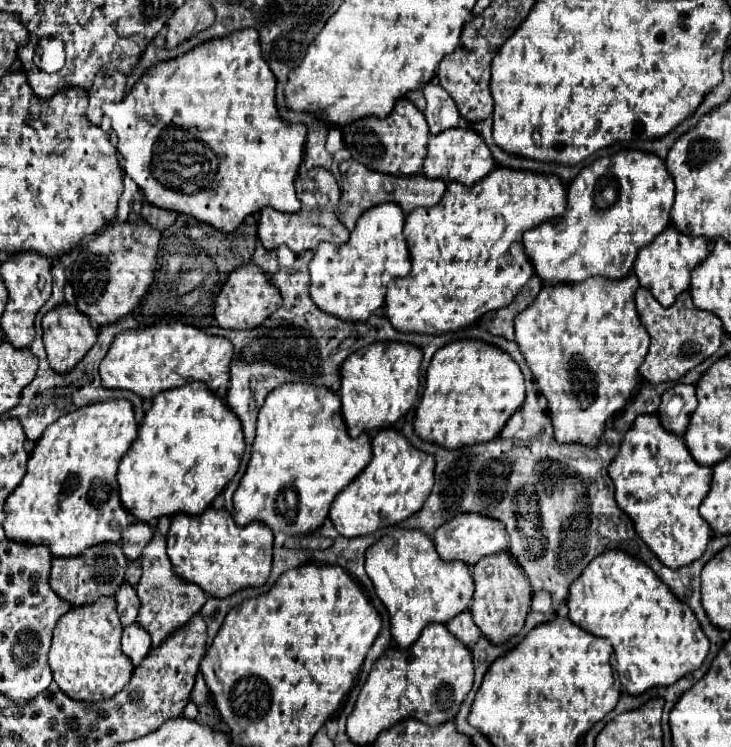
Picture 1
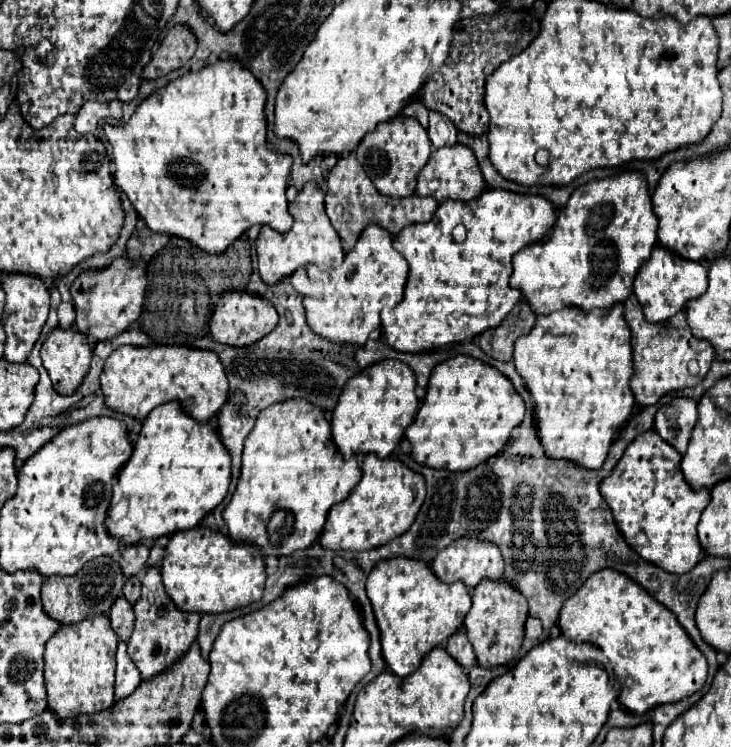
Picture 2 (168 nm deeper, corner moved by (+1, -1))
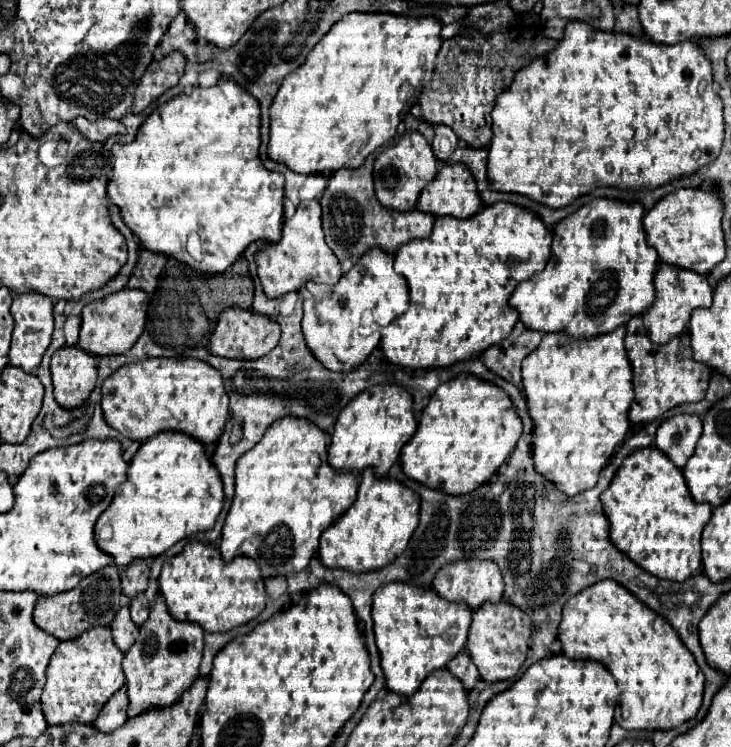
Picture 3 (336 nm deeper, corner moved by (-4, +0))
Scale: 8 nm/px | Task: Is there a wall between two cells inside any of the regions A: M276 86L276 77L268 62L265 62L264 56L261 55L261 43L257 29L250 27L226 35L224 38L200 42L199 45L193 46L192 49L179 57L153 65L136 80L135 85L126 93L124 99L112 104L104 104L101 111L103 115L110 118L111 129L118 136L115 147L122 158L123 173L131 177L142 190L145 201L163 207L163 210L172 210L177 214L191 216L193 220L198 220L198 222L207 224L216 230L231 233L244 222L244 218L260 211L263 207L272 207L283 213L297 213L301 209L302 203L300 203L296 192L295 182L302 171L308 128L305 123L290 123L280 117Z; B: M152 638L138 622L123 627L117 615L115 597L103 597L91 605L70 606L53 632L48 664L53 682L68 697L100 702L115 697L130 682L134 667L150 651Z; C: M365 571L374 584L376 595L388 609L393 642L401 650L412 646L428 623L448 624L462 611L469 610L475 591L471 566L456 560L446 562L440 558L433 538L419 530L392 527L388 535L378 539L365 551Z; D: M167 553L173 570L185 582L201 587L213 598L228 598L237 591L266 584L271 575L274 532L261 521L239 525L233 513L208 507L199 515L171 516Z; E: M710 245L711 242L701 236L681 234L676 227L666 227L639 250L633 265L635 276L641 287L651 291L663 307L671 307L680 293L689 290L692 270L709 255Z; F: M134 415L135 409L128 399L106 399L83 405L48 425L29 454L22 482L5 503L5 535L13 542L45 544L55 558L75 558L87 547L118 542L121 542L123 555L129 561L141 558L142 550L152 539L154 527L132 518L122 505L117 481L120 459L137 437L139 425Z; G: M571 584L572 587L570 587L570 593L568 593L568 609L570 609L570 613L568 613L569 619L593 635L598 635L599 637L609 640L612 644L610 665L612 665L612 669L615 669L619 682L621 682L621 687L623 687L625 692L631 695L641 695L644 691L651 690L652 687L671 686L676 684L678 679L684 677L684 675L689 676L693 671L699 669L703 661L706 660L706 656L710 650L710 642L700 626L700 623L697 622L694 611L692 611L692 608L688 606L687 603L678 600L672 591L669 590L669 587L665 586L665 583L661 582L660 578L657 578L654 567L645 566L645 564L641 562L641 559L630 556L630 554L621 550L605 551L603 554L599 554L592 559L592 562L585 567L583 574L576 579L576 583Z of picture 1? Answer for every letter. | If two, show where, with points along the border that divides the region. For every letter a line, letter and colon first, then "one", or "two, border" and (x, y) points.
A: one
B: two, border (123, 627), (120, 636), (120, 651), (134, 666)
C: one
D: one
E: one
F: two, border (134, 519), (120, 534), (121, 541)
G: one

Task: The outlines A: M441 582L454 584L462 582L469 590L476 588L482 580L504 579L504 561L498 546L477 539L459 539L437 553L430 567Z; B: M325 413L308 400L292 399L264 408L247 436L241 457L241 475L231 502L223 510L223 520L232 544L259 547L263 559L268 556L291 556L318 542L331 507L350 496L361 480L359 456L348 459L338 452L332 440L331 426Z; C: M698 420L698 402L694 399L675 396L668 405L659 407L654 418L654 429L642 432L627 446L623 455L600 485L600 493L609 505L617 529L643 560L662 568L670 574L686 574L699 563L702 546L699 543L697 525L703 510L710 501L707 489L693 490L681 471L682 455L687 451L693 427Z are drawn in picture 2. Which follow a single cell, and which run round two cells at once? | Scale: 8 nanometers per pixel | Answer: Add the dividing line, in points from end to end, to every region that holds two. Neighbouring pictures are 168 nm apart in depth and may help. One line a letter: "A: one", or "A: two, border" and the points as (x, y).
A: one
B: one
C: two, border (654, 429), (664, 441), (682, 454)

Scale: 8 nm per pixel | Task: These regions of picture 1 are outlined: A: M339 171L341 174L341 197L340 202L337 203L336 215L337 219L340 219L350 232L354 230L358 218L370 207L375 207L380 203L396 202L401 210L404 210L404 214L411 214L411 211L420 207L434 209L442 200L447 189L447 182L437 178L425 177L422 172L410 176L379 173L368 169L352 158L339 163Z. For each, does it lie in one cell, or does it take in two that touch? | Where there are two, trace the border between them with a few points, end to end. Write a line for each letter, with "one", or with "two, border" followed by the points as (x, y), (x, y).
A: one

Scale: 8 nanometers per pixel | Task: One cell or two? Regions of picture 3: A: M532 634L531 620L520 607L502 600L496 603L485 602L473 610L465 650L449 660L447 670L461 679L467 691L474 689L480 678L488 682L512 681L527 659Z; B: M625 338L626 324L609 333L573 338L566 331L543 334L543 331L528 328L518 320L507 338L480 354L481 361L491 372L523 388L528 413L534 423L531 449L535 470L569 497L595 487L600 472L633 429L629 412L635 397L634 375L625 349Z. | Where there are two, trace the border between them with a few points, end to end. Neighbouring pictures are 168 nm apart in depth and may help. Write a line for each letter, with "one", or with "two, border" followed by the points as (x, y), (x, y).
A: two, border (465, 649), (473, 663), (480, 677)
B: two, border (543, 334), (539, 343), (521, 360), (520, 384)

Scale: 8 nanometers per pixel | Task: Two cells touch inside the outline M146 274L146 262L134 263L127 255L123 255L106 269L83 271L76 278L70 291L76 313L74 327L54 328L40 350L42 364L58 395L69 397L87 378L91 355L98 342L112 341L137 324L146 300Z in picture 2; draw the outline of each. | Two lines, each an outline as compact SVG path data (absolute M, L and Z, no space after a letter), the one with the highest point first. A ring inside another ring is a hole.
M127 255L115 259L106 269L83 271L71 287L76 313L74 329L85 334L89 341L112 341L122 332L135 326L144 306L147 277L146 262L132 262Z
M56 327L48 335L40 350L42 364L49 373L53 389L61 397L69 397L87 378L92 353L96 350L95 342L89 341L85 334L80 334L74 327L64 329Z

